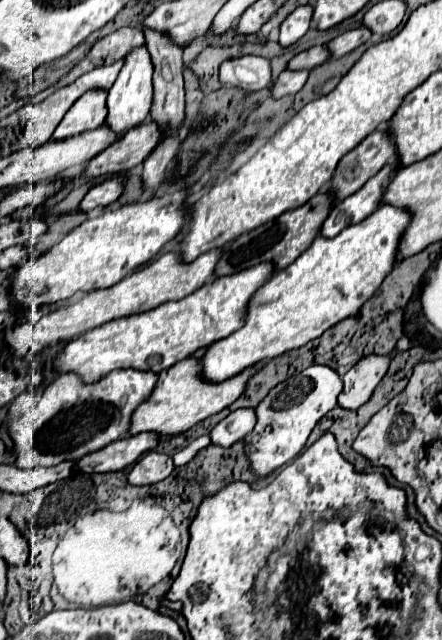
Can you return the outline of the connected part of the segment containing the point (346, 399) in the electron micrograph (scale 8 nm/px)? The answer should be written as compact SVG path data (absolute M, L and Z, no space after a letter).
M368 354L366 358L360 358L350 372L344 374L344 390L338 398L338 404L348 410L360 408L364 402L368 402L374 388L382 382L386 370L390 364L390 356L378 356Z

